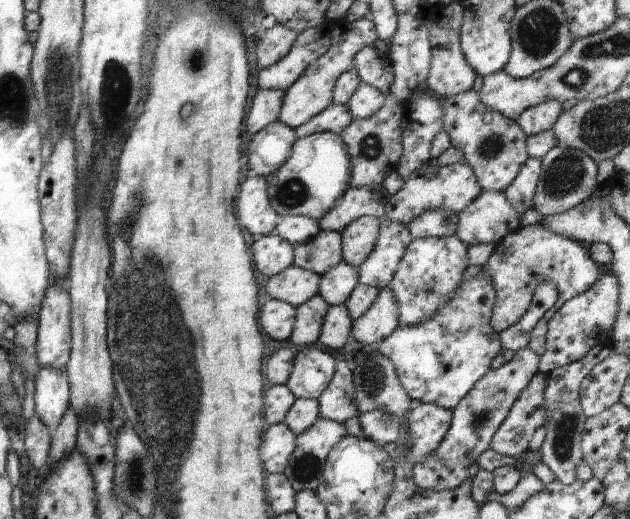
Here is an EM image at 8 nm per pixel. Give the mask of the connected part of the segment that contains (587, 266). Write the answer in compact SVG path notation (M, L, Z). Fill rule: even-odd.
M541 223L519 226L513 232L509 232L495 245L495 252L489 256L486 263L482 264L482 268L491 278L491 284L495 288L495 306L493 306L491 324L493 330L498 333L521 320L532 302L535 289L541 282L555 284L559 292L557 302L535 325L528 344L537 356L545 354L547 324L550 318L553 318L553 311L561 308L561 305L568 300L587 292L604 270L589 256L588 249L584 245L551 232Z

